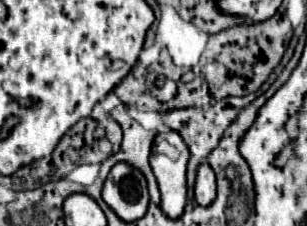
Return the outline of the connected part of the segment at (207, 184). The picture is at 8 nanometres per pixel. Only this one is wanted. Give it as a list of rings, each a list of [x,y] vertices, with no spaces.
[[[209,164],[199,166],[197,172],[197,182],[195,182],[195,202],[199,206],[209,206],[215,200],[215,174]]]

